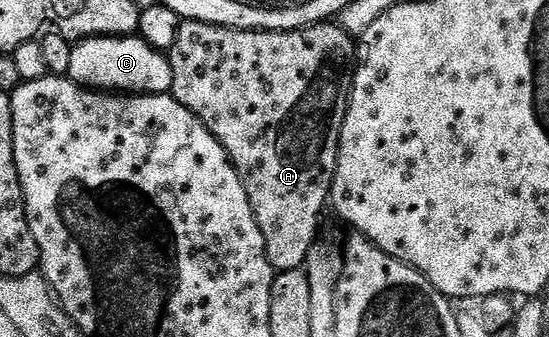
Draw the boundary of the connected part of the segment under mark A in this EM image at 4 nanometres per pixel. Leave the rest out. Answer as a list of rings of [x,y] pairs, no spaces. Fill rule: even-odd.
[[[188,19],[179,22],[176,41],[169,49],[168,58],[172,69],[172,85],[169,94],[173,95],[176,101],[180,101],[184,109],[193,113],[212,133],[212,137],[220,141],[220,145],[228,153],[230,163],[244,185],[244,193],[248,193],[248,201],[252,205],[252,213],[256,213],[260,233],[264,233],[266,256],[274,266],[275,272],[305,268],[306,258],[312,245],[319,242],[318,222],[322,219],[322,210],[325,207],[327,210],[330,187],[334,184],[334,174],[338,164],[338,142],[344,125],[346,107],[350,103],[351,67],[355,55],[355,40],[334,21],[314,23],[311,27],[300,28],[299,31],[242,31],[238,27],[221,27],[215,23],[201,23],[195,19]]]

